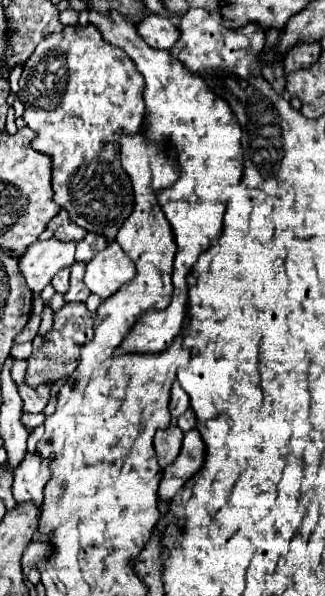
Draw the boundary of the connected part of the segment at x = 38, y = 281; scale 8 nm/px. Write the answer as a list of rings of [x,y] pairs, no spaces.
[[[48,239],[32,243],[18,259],[20,273],[24,275],[28,287],[38,295],[60,269],[74,263],[74,251],[76,243],[72,241],[62,243],[58,239]]]

